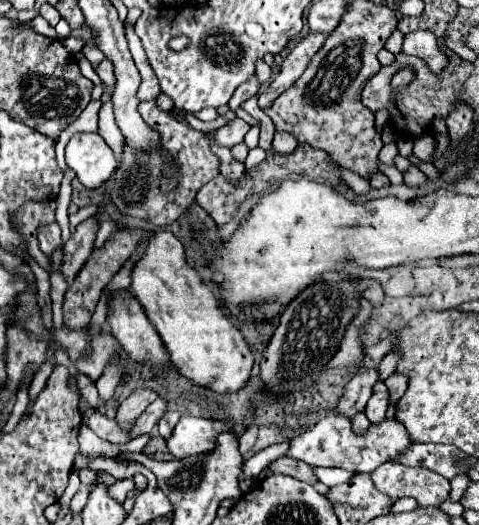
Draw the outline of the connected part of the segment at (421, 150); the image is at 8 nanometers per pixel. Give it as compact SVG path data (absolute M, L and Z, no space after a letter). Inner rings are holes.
M418 136L414 140L414 156L420 160L420 162L432 162L432 152L434 152L434 146L436 146L436 140L432 136Z

